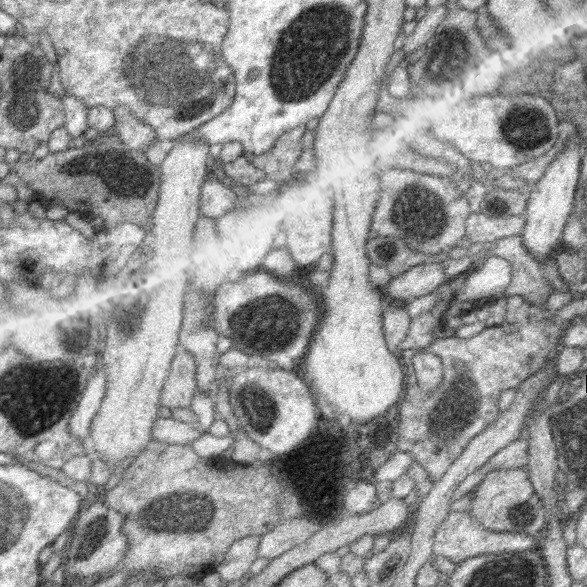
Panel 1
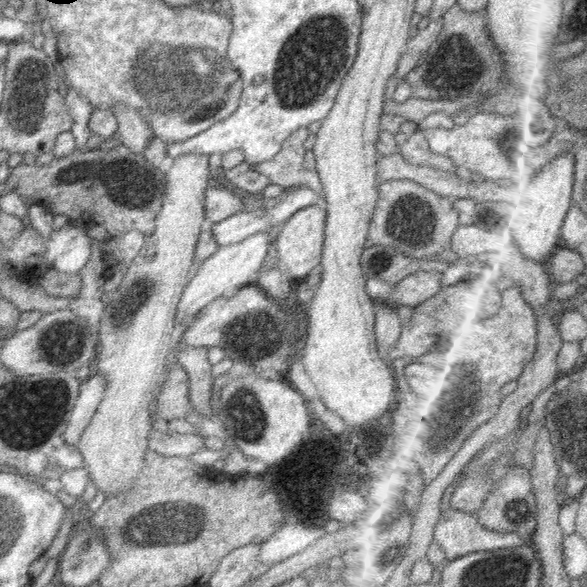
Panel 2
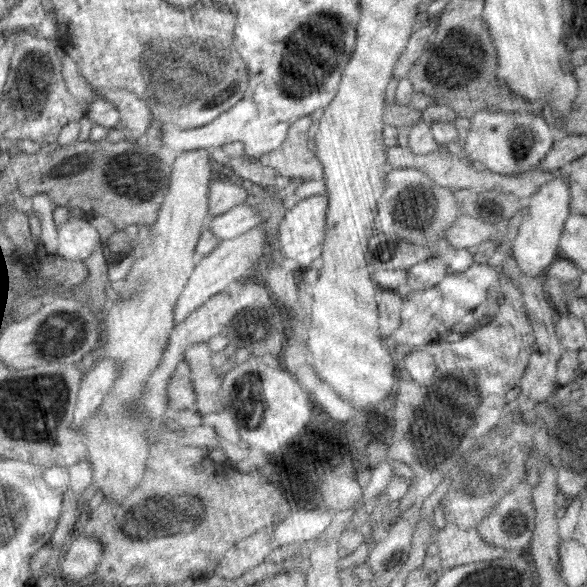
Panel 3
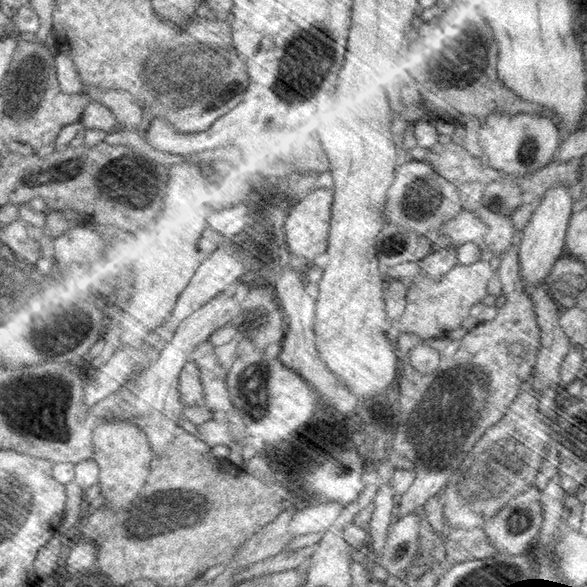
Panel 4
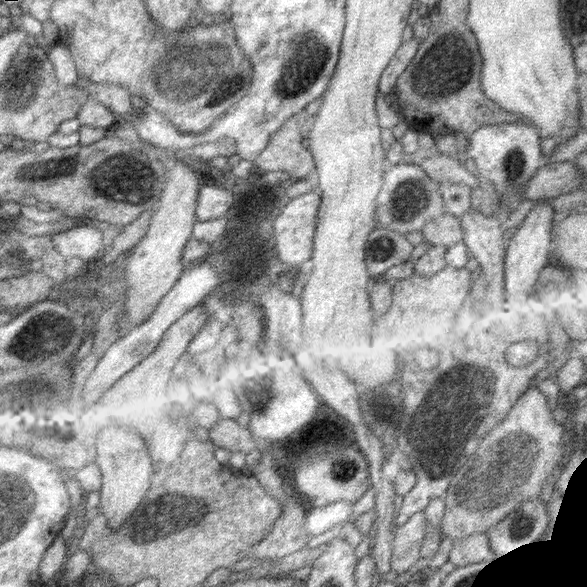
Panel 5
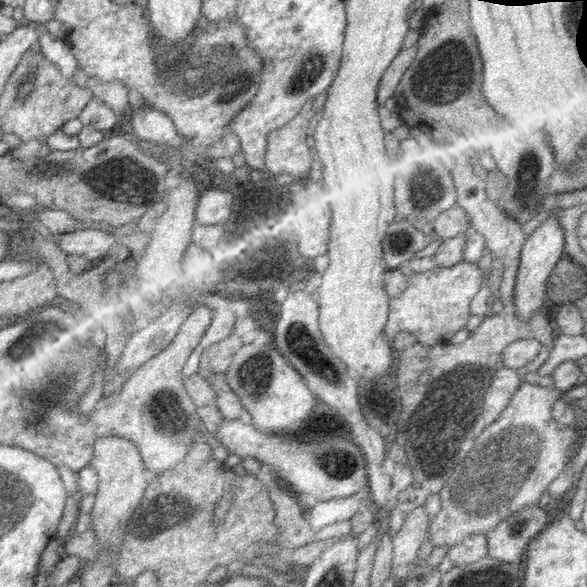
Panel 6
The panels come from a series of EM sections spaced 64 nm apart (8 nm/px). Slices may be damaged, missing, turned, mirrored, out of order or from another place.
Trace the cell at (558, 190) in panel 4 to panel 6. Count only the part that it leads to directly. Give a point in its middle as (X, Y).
(547, 246)

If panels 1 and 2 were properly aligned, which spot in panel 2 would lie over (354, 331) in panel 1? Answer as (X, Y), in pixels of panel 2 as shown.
(345, 343)

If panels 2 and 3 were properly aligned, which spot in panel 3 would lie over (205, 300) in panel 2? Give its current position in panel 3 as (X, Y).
(208, 291)

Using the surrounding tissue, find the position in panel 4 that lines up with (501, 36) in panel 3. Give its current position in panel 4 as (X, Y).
(506, 31)

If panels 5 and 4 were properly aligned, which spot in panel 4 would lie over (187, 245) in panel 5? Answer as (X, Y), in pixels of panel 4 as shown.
(200, 237)

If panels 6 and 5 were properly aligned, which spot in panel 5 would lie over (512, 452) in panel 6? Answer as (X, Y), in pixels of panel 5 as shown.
(514, 454)

